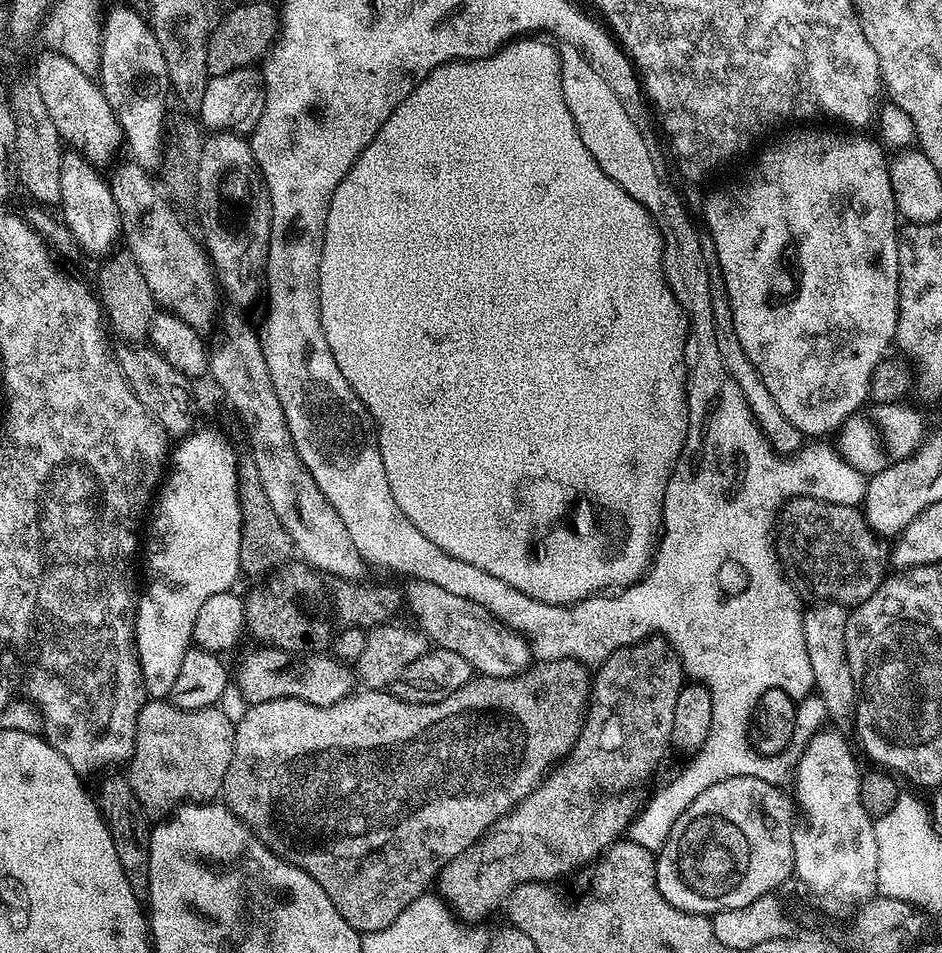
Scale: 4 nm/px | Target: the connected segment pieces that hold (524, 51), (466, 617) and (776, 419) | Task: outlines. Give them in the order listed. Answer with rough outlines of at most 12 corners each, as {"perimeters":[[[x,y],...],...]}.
{"perimeters":[[[560,53],[439,64],[338,182],[398,510],[636,583],[688,433],[652,215]],[[413,583],[417,625],[475,673],[515,677],[534,655],[484,606]],[[701,235],[714,343],[773,451],[803,447],[742,350],[714,238]]]}

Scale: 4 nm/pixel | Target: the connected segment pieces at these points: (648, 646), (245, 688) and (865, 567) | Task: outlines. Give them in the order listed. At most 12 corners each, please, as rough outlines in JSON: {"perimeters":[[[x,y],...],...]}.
{"perimeters":[[[659,634],[614,650],[571,755],[500,821],[554,882],[621,839],[672,744],[686,673]],[[263,647],[240,670],[248,704],[325,708],[357,687],[331,655]],[[785,501],[774,547],[802,598],[853,608],[888,552],[857,505]]]}

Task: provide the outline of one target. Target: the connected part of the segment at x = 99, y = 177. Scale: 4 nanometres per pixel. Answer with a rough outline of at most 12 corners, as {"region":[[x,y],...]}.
{"region":[[77,150],[62,158],[62,223],[103,257],[121,235],[105,173]]}

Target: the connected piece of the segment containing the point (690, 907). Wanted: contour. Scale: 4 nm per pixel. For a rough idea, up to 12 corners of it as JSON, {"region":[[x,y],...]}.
{"region":[[781,789],[702,790],[656,856],[679,912],[750,906],[793,875]]}

